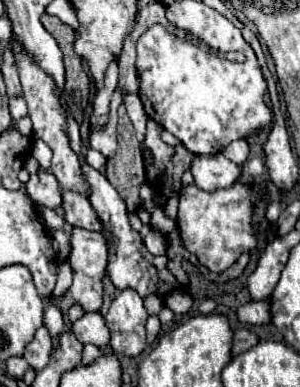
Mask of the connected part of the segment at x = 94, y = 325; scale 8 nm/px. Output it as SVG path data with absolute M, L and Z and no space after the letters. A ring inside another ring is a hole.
M84 313L78 321L72 323L72 333L80 343L92 343L96 347L108 345L110 333L100 313Z

